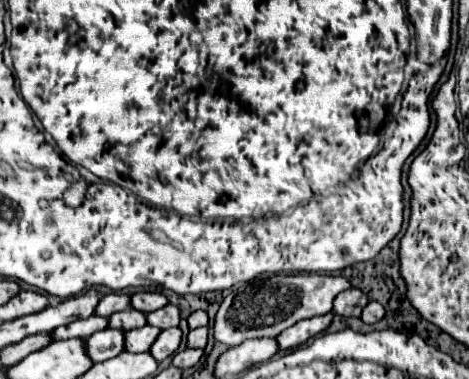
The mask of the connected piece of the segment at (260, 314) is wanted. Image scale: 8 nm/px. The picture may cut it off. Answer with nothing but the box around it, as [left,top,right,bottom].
[215,274,351,346]

